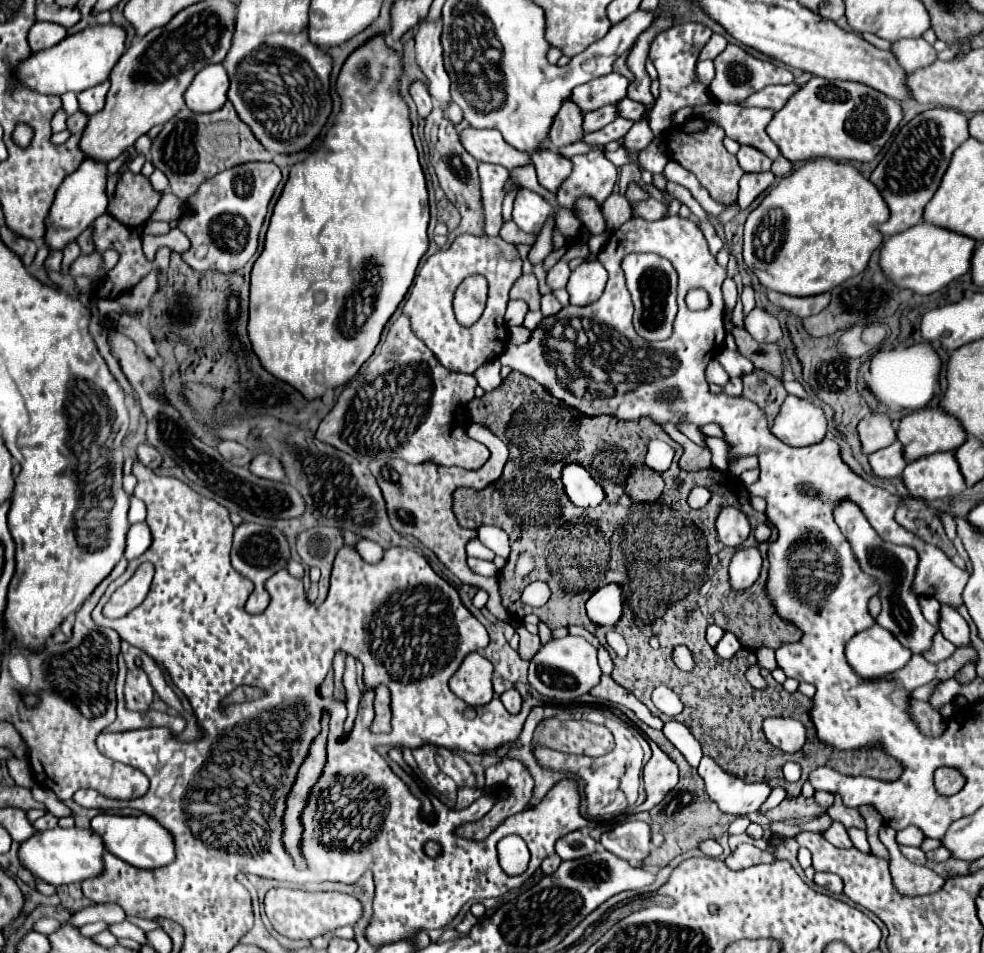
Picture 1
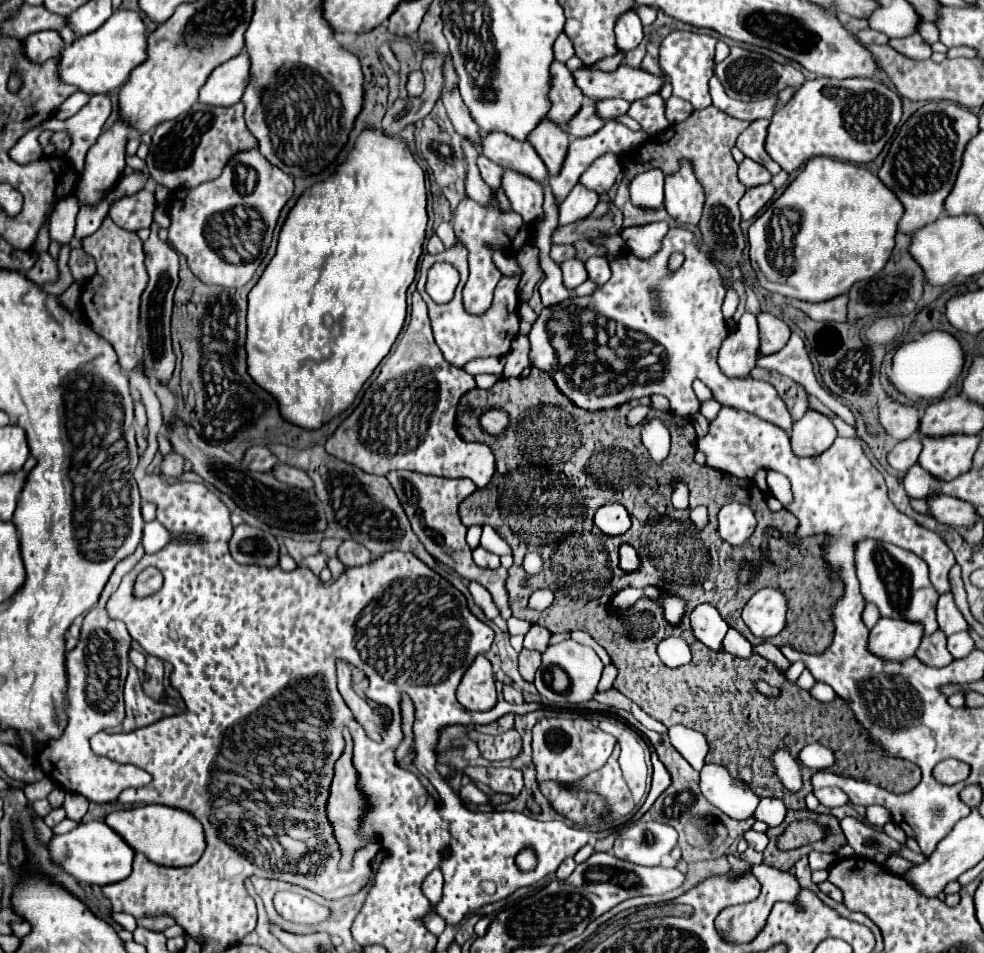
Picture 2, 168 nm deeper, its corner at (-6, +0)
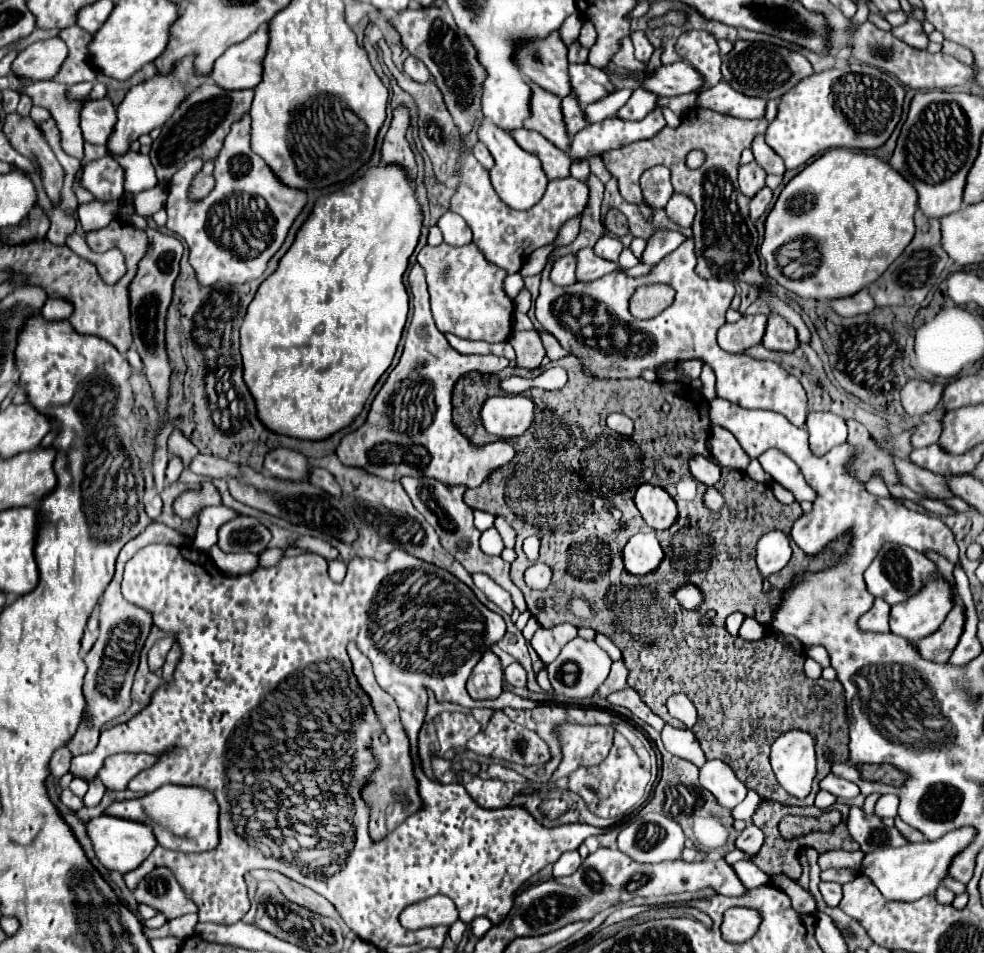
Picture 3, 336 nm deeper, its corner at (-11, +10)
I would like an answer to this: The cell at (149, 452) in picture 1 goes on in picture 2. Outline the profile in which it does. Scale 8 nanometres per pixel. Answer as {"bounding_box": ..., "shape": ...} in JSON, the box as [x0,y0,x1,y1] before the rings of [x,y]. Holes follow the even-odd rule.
{"bounding_box":[161,452,185,478],"shape":[[[173,452],[173,454],[169,454],[169,456],[163,458],[163,466],[161,466],[161,470],[163,470],[165,476],[179,478],[179,476],[183,474],[183,464],[185,464],[185,460],[183,460],[179,454]]]}

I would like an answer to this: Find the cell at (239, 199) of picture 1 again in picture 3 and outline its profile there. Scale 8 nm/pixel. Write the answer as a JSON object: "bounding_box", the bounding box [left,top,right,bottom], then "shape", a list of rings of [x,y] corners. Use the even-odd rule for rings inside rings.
{"bounding_box":[166,116,306,286],"shape":[[[244,116],[240,122],[232,124],[230,134],[224,140],[224,146],[218,154],[218,160],[214,164],[214,192],[204,196],[202,200],[190,200],[190,184],[194,176],[200,172],[202,160],[190,160],[182,170],[178,170],[170,184],[168,184],[168,202],[166,202],[166,212],[168,212],[168,222],[166,228],[174,232],[180,240],[188,244],[190,250],[190,264],[196,270],[198,282],[204,286],[212,286],[216,282],[226,282],[226,284],[244,284],[248,280],[254,280],[262,276],[266,270],[268,260],[276,254],[276,250],[282,246],[288,228],[292,226],[294,218],[306,204],[306,192],[300,188],[286,188],[278,176],[266,166],[266,162],[252,152],[250,148],[250,116]]]}

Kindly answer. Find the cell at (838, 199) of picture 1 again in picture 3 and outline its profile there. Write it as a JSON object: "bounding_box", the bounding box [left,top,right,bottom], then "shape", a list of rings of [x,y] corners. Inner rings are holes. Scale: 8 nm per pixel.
{"bounding_box":[760,150,916,298],"shape":[[[828,150],[780,192],[766,218],[760,256],[766,260],[768,276],[802,298],[852,296],[878,280],[910,244],[916,208],[916,190],[880,158]]]}

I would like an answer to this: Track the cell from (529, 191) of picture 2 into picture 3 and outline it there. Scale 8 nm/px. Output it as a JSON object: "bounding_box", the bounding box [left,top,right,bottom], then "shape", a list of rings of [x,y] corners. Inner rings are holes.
{"bounding_box":[478,114,548,210],"shape":[[[482,114],[478,116],[478,122],[480,122],[478,140],[490,150],[490,154],[494,156],[494,162],[496,162],[494,168],[490,170],[494,190],[510,208],[530,210],[544,196],[544,190],[548,184],[548,178],[540,166],[540,160],[534,154],[528,154],[522,148],[518,148],[518,144],[510,136],[510,132],[502,132],[502,128],[496,128],[496,124],[490,124],[490,120],[486,120]]]}

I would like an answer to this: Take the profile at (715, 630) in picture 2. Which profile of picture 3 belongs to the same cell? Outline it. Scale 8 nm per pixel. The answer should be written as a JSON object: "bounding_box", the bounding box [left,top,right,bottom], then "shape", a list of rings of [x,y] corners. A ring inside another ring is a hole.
{"bounding_box":[724,612,744,636],"shape":[[[732,612],[732,614],[726,618],[726,622],[724,622],[724,628],[726,628],[726,632],[730,632],[732,636],[738,636],[738,628],[740,628],[742,620],[744,620],[742,612]]]}

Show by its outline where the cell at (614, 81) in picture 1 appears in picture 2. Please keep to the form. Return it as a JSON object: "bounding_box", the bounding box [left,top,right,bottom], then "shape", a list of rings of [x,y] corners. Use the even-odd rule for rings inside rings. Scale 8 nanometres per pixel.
{"bounding_box":[573,64,665,102],"shape":[[[621,64],[613,72],[589,70],[583,66],[573,72],[573,78],[581,92],[589,98],[623,98],[627,102],[659,94],[665,84],[663,76],[655,76],[627,64]]]}

